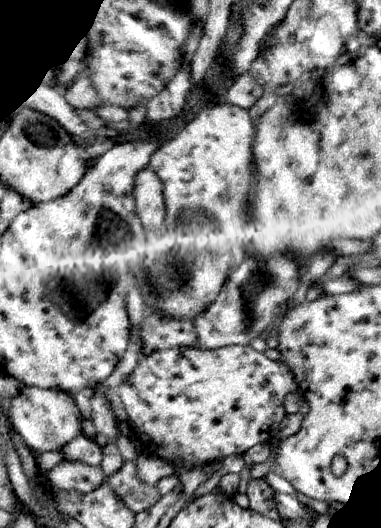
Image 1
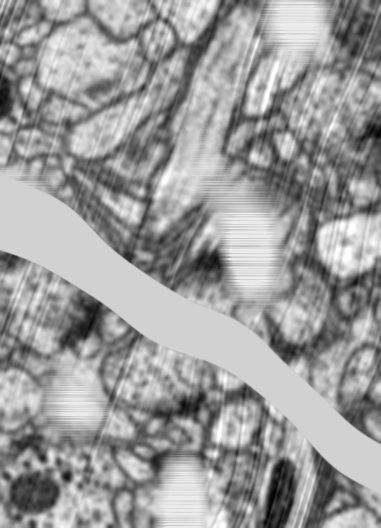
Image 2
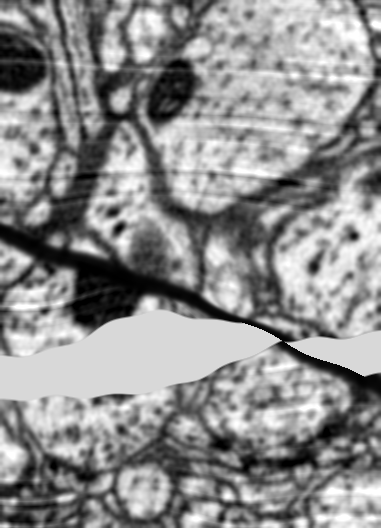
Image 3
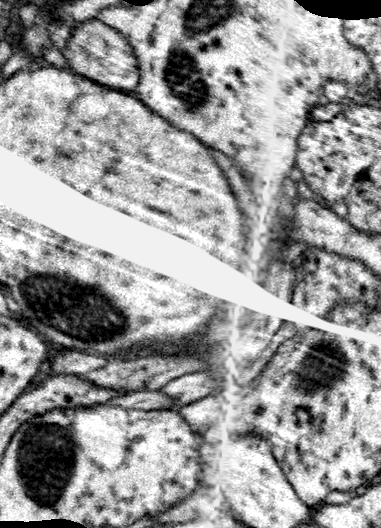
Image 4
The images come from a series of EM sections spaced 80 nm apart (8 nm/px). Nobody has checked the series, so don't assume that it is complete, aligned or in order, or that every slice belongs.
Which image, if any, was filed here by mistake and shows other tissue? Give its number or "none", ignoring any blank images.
2

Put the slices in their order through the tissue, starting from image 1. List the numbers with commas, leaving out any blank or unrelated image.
1, 3, 4

